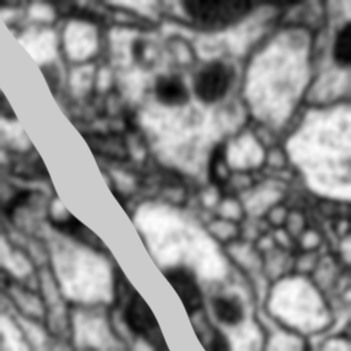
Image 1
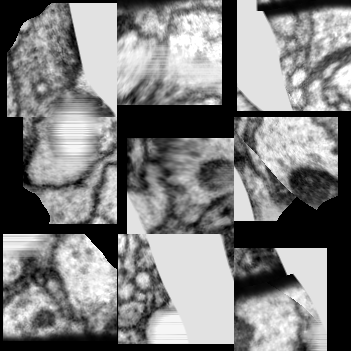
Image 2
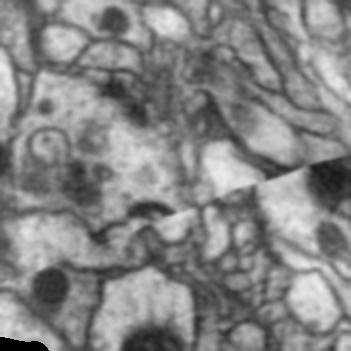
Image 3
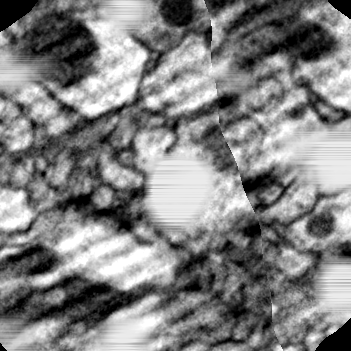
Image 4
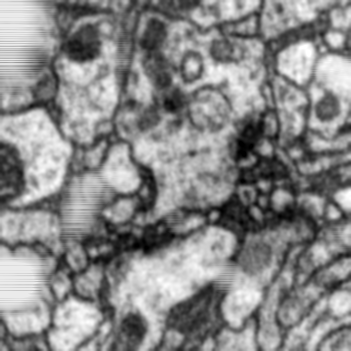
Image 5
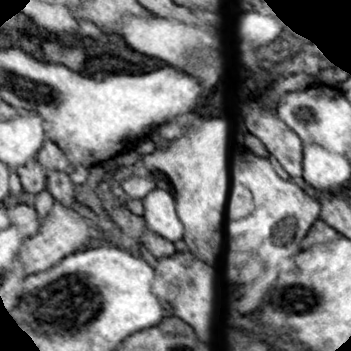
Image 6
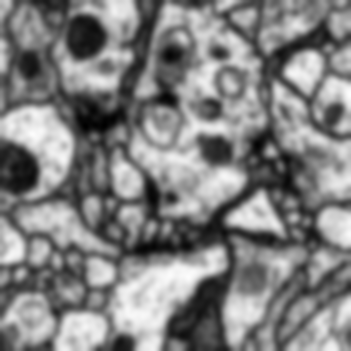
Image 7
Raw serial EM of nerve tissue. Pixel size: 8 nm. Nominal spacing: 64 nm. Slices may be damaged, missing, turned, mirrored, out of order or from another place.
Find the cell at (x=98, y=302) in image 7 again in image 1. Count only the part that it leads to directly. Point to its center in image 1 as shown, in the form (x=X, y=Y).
(x=307, y=262)

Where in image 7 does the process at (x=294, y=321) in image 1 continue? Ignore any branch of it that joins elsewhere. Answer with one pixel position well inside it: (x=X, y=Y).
(x=81, y=331)

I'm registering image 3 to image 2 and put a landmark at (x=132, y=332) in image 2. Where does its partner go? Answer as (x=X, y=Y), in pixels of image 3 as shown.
(x=277, y=333)

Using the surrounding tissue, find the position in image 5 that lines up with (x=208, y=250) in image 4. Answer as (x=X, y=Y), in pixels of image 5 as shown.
(x=234, y=189)

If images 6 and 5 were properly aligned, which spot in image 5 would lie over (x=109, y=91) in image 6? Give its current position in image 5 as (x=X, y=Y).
(x=175, y=295)

